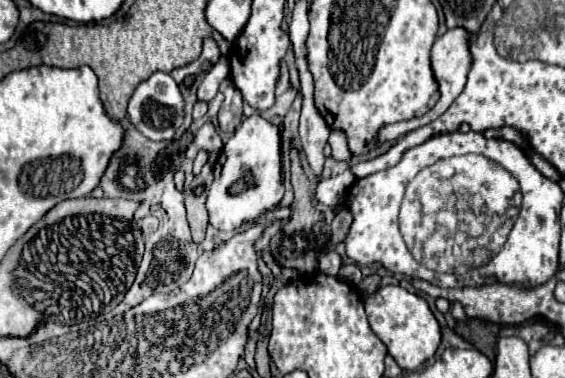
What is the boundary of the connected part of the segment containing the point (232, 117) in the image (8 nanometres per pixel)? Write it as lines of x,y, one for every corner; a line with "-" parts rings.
225,80
219,88
225,94
225,102
219,110
219,128
221,132
233,134
233,130
239,126
243,114
241,114
241,92
231,84
231,80

